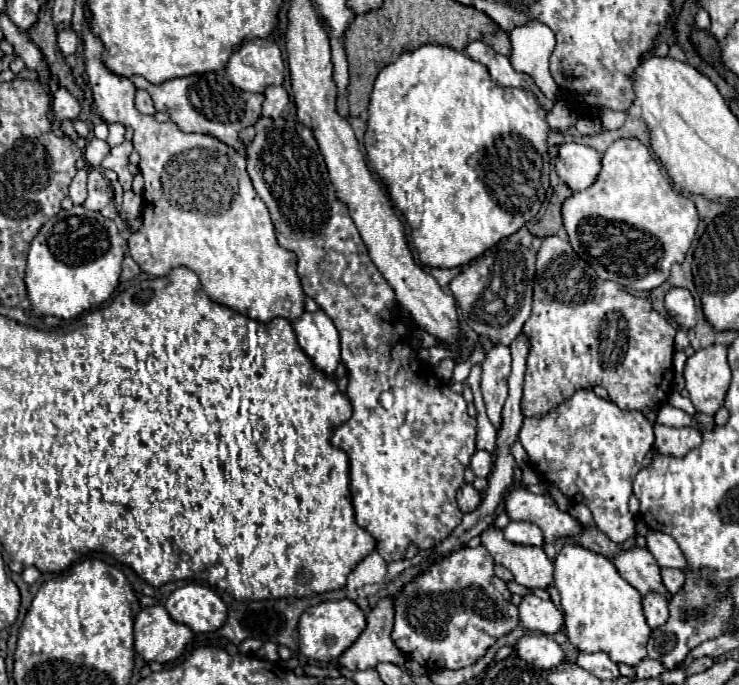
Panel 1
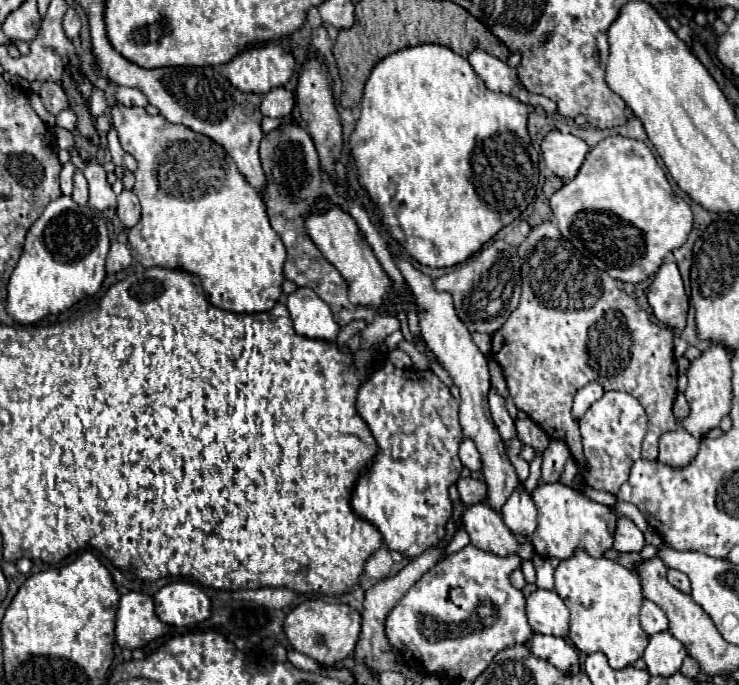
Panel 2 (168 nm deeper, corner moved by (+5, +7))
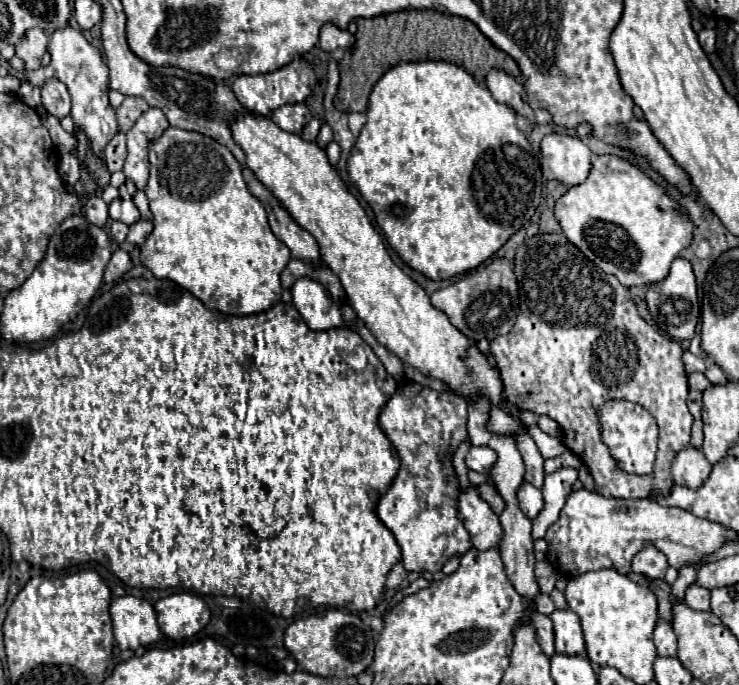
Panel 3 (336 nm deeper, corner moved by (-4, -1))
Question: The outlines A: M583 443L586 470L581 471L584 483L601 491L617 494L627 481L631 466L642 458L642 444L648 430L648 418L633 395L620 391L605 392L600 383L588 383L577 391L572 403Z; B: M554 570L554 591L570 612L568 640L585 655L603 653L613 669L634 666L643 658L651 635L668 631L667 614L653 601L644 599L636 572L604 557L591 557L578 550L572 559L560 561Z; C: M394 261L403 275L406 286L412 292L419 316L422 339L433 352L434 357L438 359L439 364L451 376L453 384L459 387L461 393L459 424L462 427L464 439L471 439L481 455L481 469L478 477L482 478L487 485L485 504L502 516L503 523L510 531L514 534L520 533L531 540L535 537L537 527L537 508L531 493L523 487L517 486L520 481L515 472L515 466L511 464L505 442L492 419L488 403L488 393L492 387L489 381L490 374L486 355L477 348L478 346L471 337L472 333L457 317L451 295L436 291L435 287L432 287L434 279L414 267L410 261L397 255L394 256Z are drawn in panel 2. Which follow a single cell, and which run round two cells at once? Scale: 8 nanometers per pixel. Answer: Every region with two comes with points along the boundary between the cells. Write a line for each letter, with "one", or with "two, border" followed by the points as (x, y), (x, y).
A: two, border (605, 392), (590, 406), (578, 420)
B: two, border (644, 599), (639, 609), (639, 624), (649, 636)
C: two, border (517, 487), (502, 505), (501, 514)

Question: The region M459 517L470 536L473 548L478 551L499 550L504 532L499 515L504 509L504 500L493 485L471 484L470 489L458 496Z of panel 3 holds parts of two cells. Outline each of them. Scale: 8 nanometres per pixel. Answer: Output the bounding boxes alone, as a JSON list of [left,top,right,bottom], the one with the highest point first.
[[477,483,504,515],[458,484,504,551]]

